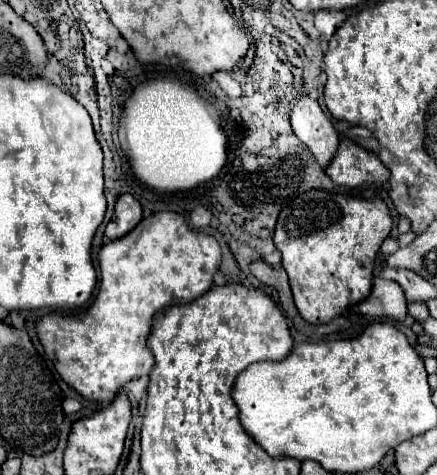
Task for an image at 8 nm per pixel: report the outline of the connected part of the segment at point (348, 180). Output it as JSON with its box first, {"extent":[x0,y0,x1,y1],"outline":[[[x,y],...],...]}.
{"extent":[325,137,391,189],"outline":[[[341,137],[337,155],[325,171],[337,185],[345,185],[349,189],[373,183],[383,185],[391,175],[373,151],[367,151],[345,137]]]}

